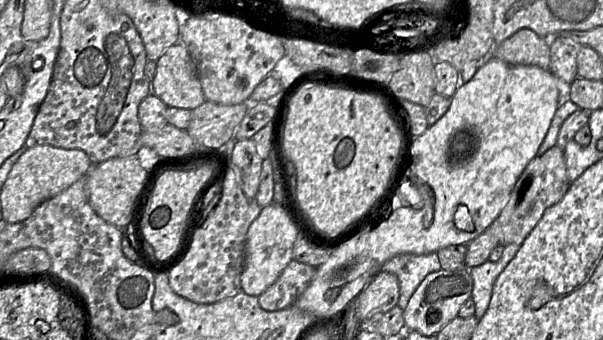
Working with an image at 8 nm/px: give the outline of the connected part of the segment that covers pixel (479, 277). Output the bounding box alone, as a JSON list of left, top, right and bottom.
[471,243,522,320]

